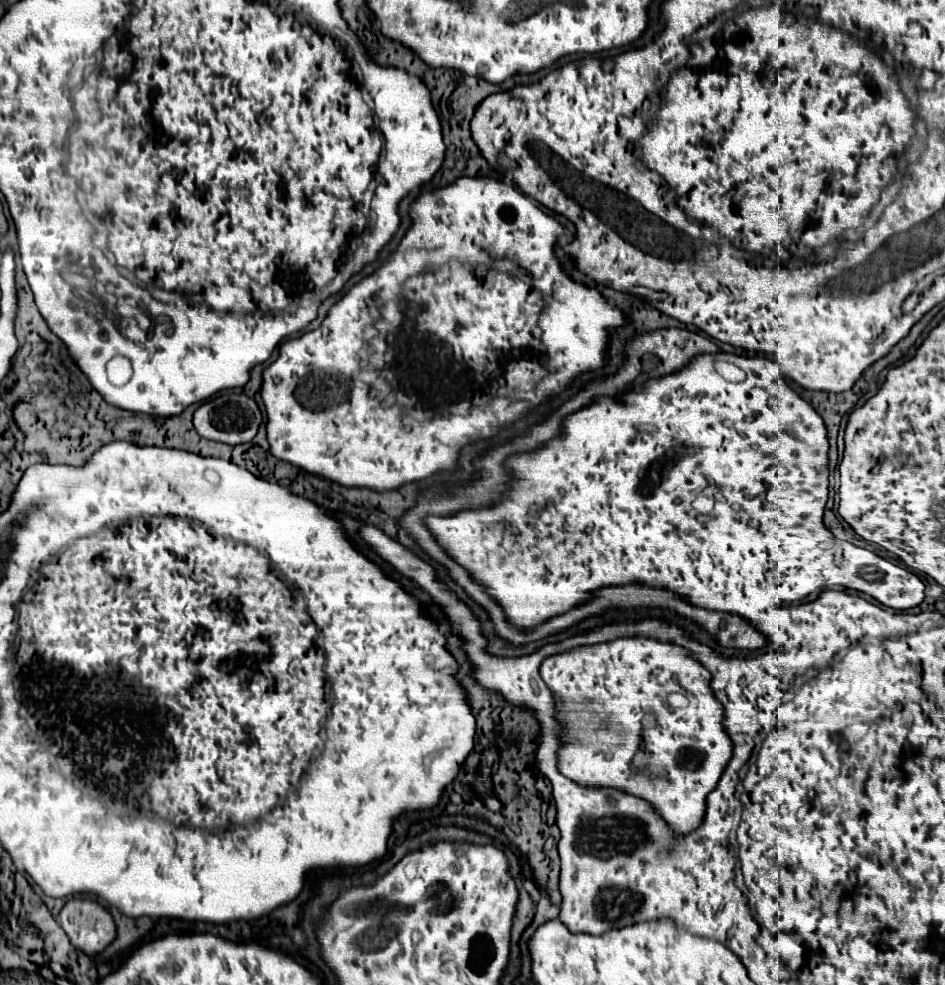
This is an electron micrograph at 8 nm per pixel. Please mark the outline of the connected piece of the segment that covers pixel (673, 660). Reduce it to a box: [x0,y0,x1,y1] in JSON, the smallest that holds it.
[541,636,733,834]

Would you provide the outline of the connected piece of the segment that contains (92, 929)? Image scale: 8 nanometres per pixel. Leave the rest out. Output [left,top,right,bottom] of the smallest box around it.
[57,900,115,954]

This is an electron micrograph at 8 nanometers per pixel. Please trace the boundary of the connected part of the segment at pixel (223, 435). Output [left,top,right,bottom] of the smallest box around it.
[193,394,263,446]

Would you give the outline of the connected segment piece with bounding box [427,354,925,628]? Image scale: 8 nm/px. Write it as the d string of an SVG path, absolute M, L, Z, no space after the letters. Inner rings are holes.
M703 354L701 358L693 360L685 370L681 370L673 376L659 378L659 380L649 380L647 384L643 384L641 388L631 392L631 396L621 396L619 404L609 398L599 398L595 404L579 410L577 414L567 416L563 420L563 432L559 438L551 440L545 448L541 448L537 452L521 454L521 456L515 456L509 460L509 464L515 470L515 476L519 480L515 482L513 492L509 494L509 498L503 504L493 506L489 510L461 512L451 518L427 518L427 526L433 532L433 536L439 540L439 544L461 566L465 566L473 574L473 578L477 578L483 586L487 586L489 594L493 598L497 598L497 602L505 608L507 618L513 624L517 624L519 628L533 628L549 616L567 612L575 604L585 602L589 598L591 590L595 590L595 588L625 584L625 582L645 582L645 584L669 588L677 594L683 594L689 602L693 602L697 606L711 608L711 610L723 610L723 612L735 612L735 614L741 614L743 618L749 618L749 609L751 612L757 611L752 622L763 622L762 606L765 606L773 598L777 598L781 604L789 604L789 602L797 602L797 600L805 598L811 592L817 592L817 590L829 588L829 586L837 586L837 584L865 592L865 594L873 596L875 600L879 600L881 604L895 608L895 610L907 610L907 608L919 606L925 598L925 586L917 574L913 574L907 568L895 566L865 548L859 548L851 542L843 542L843 540L835 538L825 528L823 510L827 504L827 486L829 486L829 470L827 470L829 454L827 452L829 452L829 440L827 428L823 424L821 416L813 410L811 404L807 404L795 390L791 390L785 384L781 368L777 366L775 360L771 360L771 358L743 358L743 356L733 356L733 354L715 354L715 356ZM715 360L733 360L733 364L739 366L747 374L745 382L729 382L723 376L719 376L715 370ZM767 376L771 378L769 382L757 382L757 378L761 380ZM697 456L705 456L703 468L701 468L701 458L697 458ZM709 478L719 478L719 492L733 490L733 488L737 490L739 510L735 510L726 501L716 501L709 516L695 512L693 500L707 490L715 492L715 488L711 488L711 484L709 484Z

